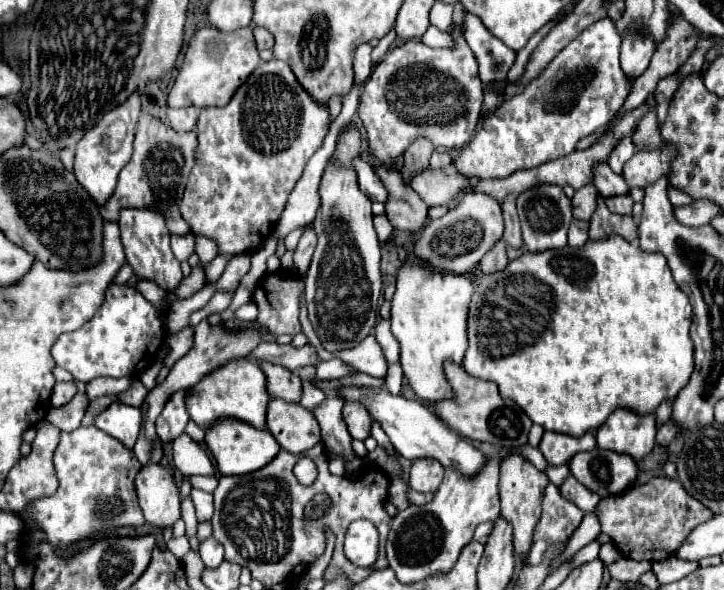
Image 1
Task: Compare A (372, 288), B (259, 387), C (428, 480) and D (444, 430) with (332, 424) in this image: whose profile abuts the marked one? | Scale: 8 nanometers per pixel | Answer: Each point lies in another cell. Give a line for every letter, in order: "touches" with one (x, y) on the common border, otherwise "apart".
A: apart
B: apart
C: apart
D: touches (340, 396)

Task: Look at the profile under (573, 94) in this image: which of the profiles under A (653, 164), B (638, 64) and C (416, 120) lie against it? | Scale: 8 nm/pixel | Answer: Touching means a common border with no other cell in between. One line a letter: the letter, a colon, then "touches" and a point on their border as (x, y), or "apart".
A: apart
B: touches (619, 62)
C: touches (471, 136)

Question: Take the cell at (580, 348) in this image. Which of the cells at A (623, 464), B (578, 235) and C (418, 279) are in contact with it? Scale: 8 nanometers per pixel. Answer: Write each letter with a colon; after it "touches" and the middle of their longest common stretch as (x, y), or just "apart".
A: apart
B: touches (576, 247)
C: touches (466, 320)

